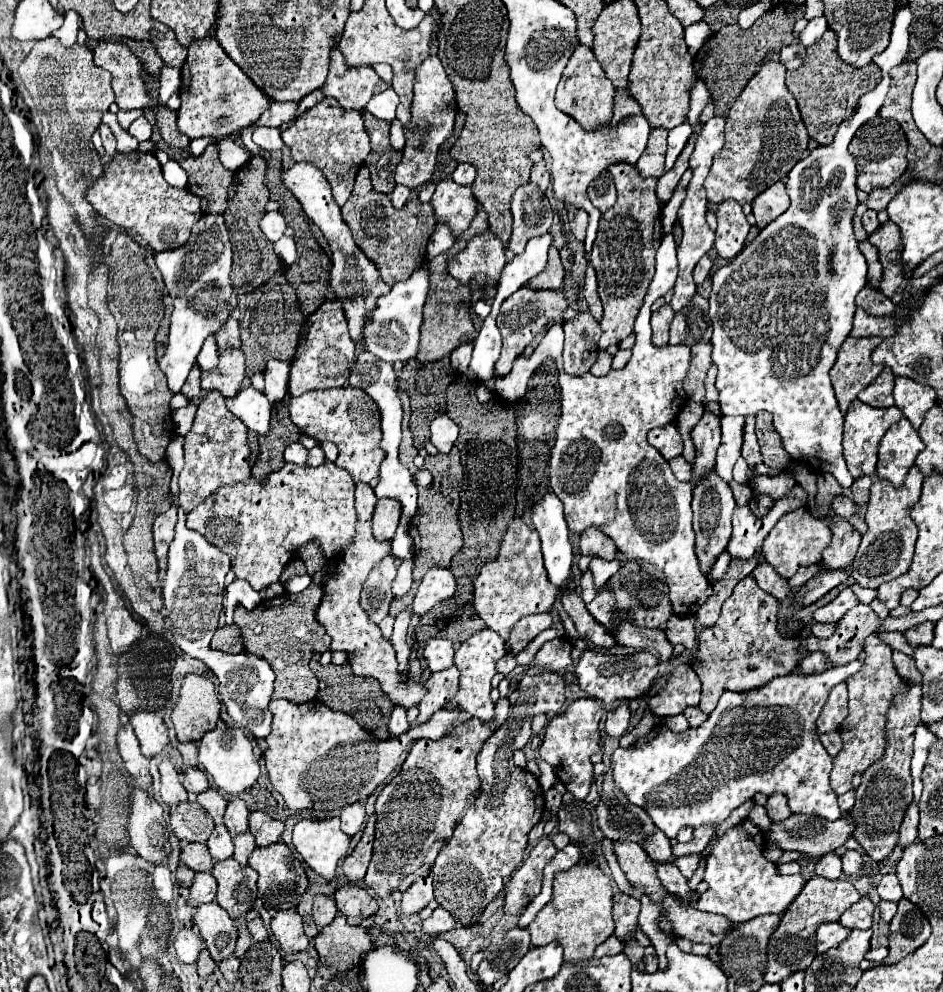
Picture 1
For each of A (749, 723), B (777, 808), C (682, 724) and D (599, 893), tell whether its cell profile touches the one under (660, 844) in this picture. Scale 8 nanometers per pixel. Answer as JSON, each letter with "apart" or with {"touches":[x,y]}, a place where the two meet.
{"A":{"touches":[663,833]},"B":"apart","C":"apart","D":"apart"}

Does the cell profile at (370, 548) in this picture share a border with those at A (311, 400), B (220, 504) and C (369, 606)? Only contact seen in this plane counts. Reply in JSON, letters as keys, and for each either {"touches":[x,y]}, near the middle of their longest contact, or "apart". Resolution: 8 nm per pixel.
{"A":{"touches":[365,483]},"B":{"touches":[354,527]},"C":{"touches":[361,592]}}

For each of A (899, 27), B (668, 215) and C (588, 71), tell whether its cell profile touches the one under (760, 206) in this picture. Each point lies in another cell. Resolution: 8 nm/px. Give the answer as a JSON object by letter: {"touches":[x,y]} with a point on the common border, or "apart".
{"A":{"touches":[784,211]},"B":"apart","C":"apart"}

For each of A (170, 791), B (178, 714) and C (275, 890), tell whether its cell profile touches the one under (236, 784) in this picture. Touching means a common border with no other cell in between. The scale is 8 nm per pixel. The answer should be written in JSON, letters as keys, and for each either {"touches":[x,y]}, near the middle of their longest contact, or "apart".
{"A":"apart","B":{"touches":[208,731]},"C":"apart"}

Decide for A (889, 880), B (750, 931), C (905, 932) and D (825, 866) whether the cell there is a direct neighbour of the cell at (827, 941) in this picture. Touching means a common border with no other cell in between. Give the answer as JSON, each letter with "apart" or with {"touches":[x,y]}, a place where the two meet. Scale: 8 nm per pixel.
{"A":"apart","B":"apart","C":"apart","D":"apart"}

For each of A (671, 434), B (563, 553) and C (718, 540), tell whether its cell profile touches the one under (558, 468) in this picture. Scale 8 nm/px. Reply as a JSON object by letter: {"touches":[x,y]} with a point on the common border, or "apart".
{"A":{"touches":[652,445]},"B":{"touches":[563,510]},"C":{"touches":[694,536]}}

